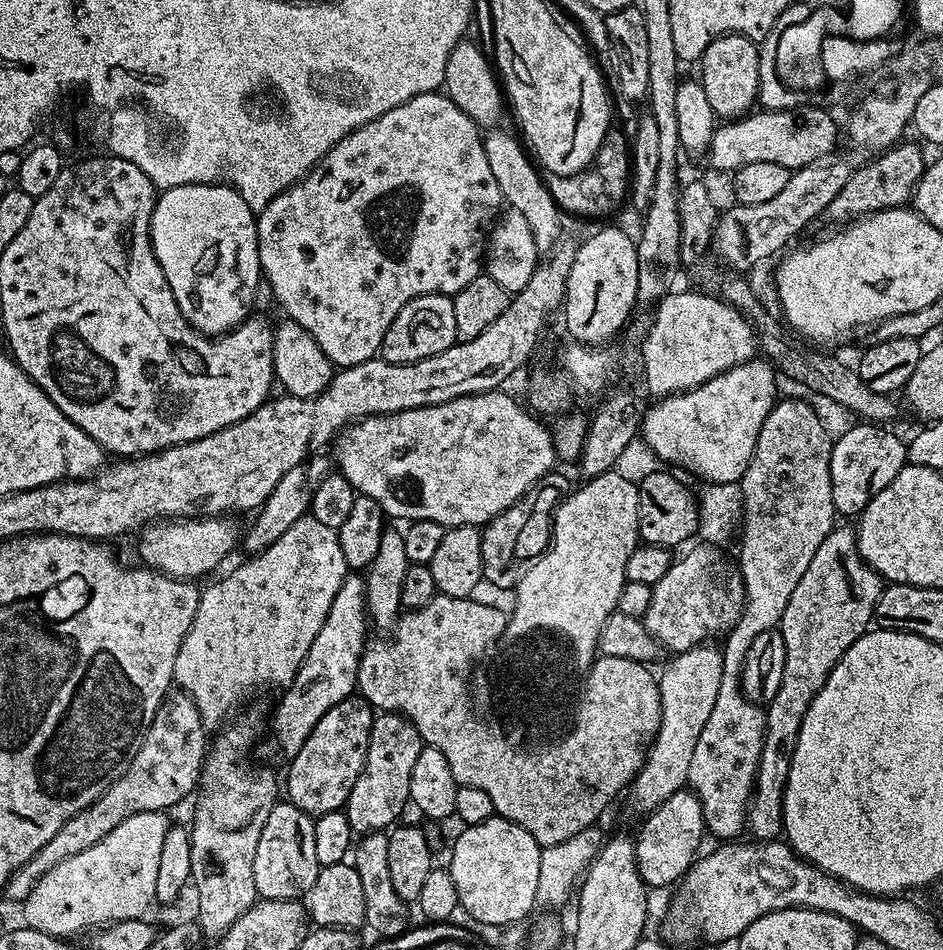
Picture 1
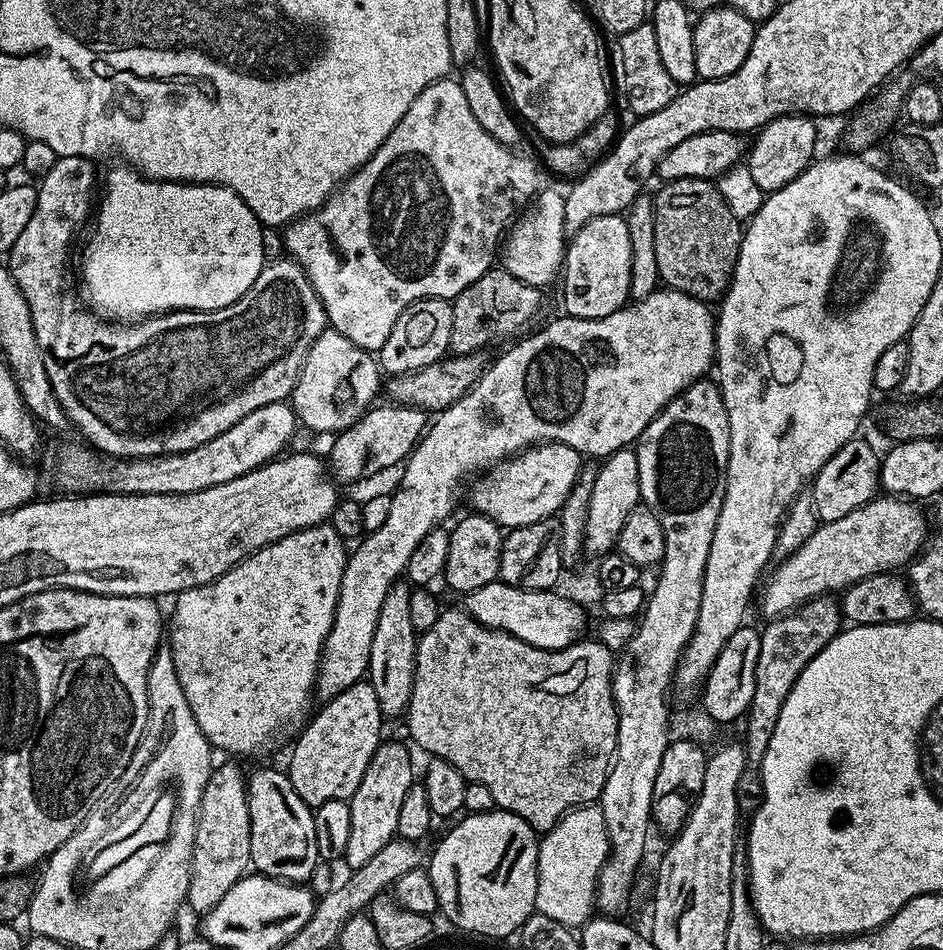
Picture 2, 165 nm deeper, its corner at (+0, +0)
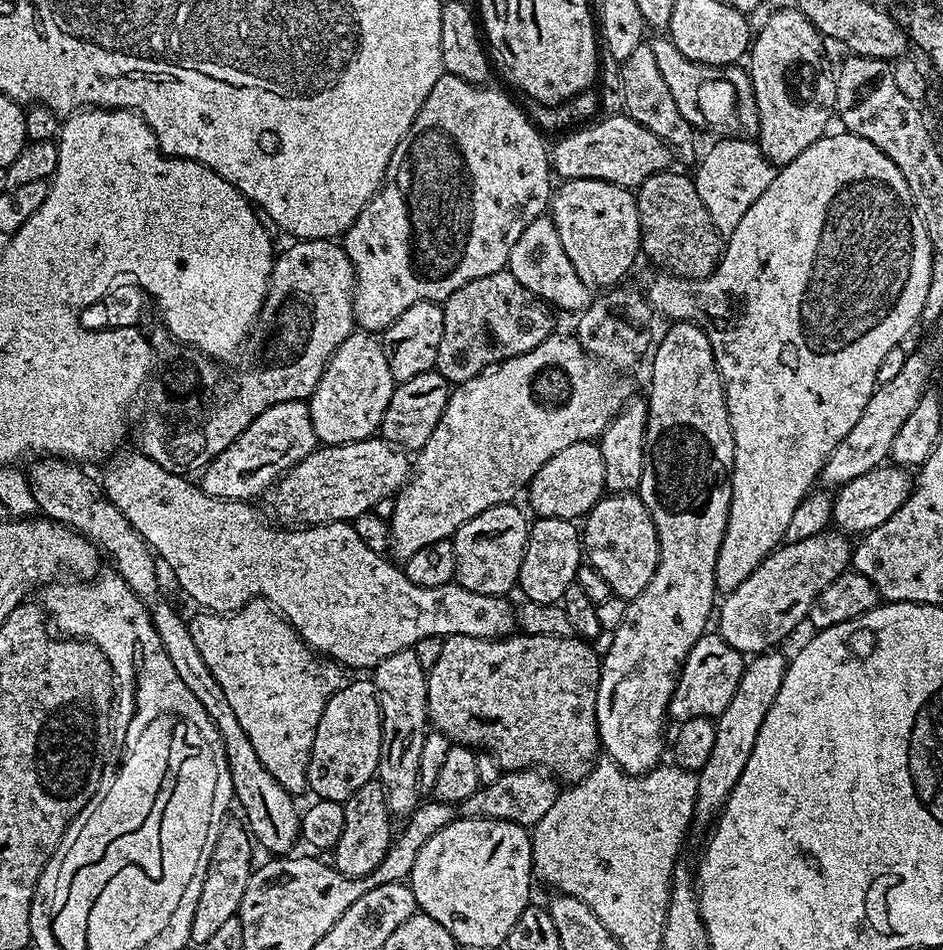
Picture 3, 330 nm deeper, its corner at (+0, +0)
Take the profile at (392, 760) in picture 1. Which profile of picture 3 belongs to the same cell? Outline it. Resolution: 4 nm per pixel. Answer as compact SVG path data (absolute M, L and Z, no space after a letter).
M374 778L355 792L349 800L343 801L346 822L342 825L342 838L338 838L334 849L334 866L347 876L365 876L382 862L388 853L388 845L394 839L394 817L386 806L386 794L379 779Z

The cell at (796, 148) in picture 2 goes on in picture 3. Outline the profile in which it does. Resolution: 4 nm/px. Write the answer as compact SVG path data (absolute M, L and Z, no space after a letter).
M794 6L780 8L755 33L746 56L746 71L752 79L754 98L758 106L758 145L762 154L773 166L783 166L794 162L802 150L814 146L829 131L828 123L834 120L836 111L837 73L828 69L824 57L824 44L820 32Z

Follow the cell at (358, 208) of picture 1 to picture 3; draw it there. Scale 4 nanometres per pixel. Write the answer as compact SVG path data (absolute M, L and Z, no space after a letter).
M440 76L438 82L434 82L434 90L430 90L422 110L418 110L410 130L402 138L402 142L398 142L380 190L374 194L374 198L362 210L362 214L358 214L358 218L344 233L342 247L356 271L356 293L352 296L354 318L363 331L383 333L385 328L390 327L402 313L410 310L410 306L414 306L420 300L443 302L450 294L454 294L454 290L466 286L466 282L474 282L474 278L486 278L486 274L505 271L510 250L514 250L514 242L522 238L522 230L526 230L530 222L549 211L554 183L552 184L553 177L550 175L550 152L546 144L544 148L545 137L528 119L528 113L523 107L519 108L506 93L492 87L471 84L457 76Z

